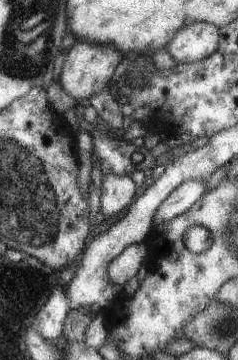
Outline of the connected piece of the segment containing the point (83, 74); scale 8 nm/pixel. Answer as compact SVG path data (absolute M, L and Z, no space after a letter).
M75 41L67 51L60 84L75 100L88 99L107 88L120 61L120 54L112 46Z

